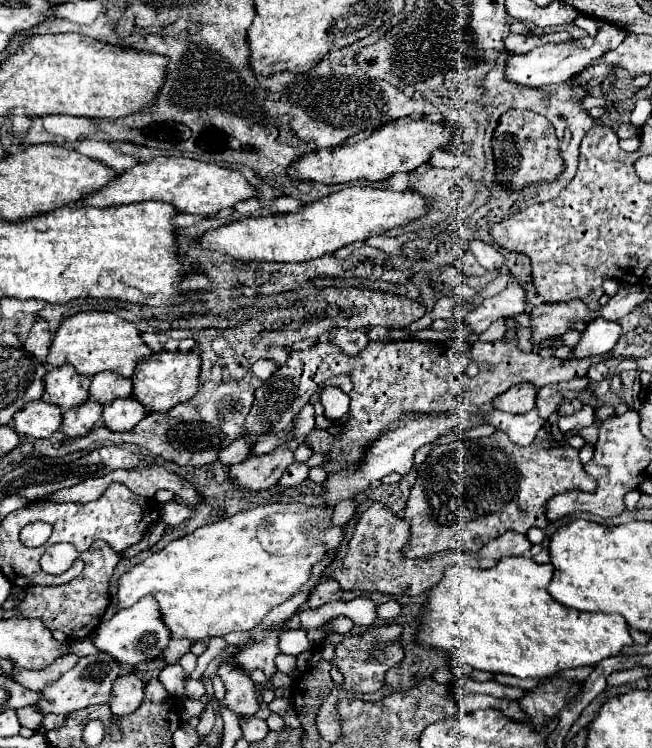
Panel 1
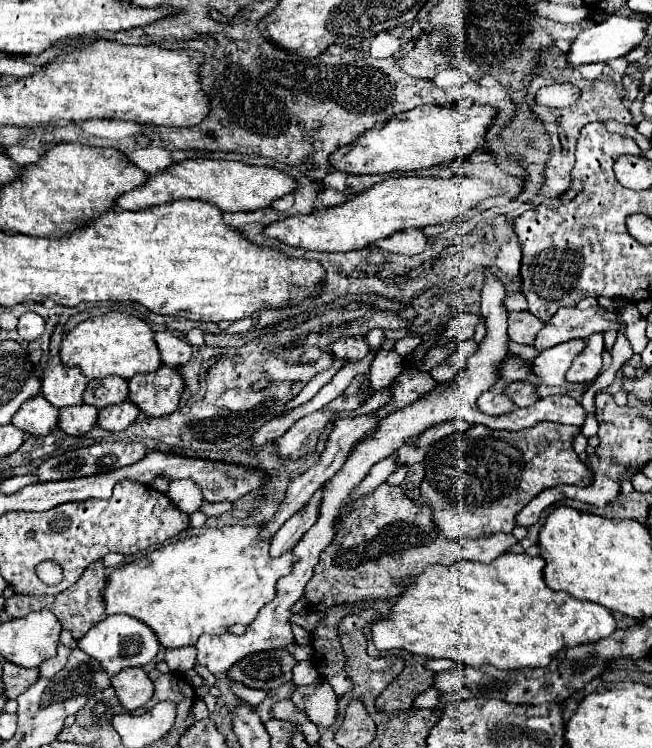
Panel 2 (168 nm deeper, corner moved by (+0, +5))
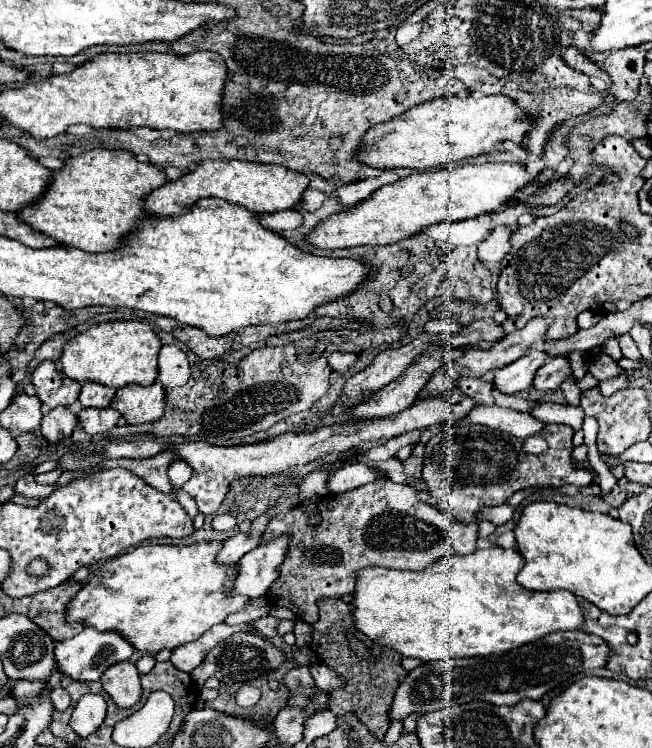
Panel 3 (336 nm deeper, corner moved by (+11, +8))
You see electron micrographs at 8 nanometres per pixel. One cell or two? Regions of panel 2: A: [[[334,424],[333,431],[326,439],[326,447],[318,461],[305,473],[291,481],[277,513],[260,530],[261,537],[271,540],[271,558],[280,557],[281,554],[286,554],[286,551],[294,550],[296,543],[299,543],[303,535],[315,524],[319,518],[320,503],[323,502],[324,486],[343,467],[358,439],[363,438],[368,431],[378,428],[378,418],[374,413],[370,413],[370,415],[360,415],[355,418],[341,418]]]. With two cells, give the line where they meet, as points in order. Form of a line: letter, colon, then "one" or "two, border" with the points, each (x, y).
A: two, border (323, 486), (272, 535), (272, 538)

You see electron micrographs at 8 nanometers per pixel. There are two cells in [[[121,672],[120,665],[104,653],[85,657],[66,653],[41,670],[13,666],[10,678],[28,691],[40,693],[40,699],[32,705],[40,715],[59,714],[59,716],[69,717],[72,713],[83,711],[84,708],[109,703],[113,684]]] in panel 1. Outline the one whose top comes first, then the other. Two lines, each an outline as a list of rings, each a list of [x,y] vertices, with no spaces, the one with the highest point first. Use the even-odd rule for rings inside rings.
[[[66,653],[66,655],[57,658],[53,664],[41,670],[13,666],[10,678],[28,691],[40,693],[42,688],[46,688],[48,684],[51,684],[51,681],[58,680],[60,676],[63,676],[64,672],[71,670],[77,661],[79,661],[78,656]]]
[[[104,653],[79,657],[79,661],[68,672],[64,672],[58,680],[51,681],[46,688],[42,688],[40,699],[32,707],[40,715],[56,714],[69,717],[72,713],[83,711],[84,708],[109,703],[113,684],[119,675],[121,667]]]

